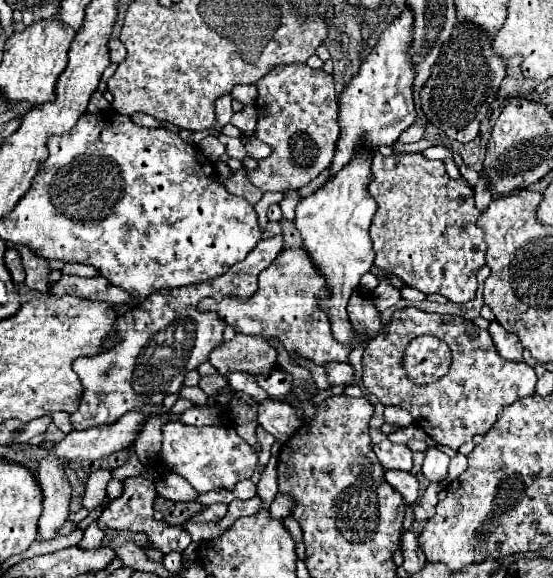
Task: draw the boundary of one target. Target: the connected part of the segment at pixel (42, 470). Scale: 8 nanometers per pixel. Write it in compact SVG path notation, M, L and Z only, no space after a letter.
M49 453L39 461L37 479L43 489L43 513L39 519L39 539L55 539L59 527L69 515L71 485L65 475L65 463Z

